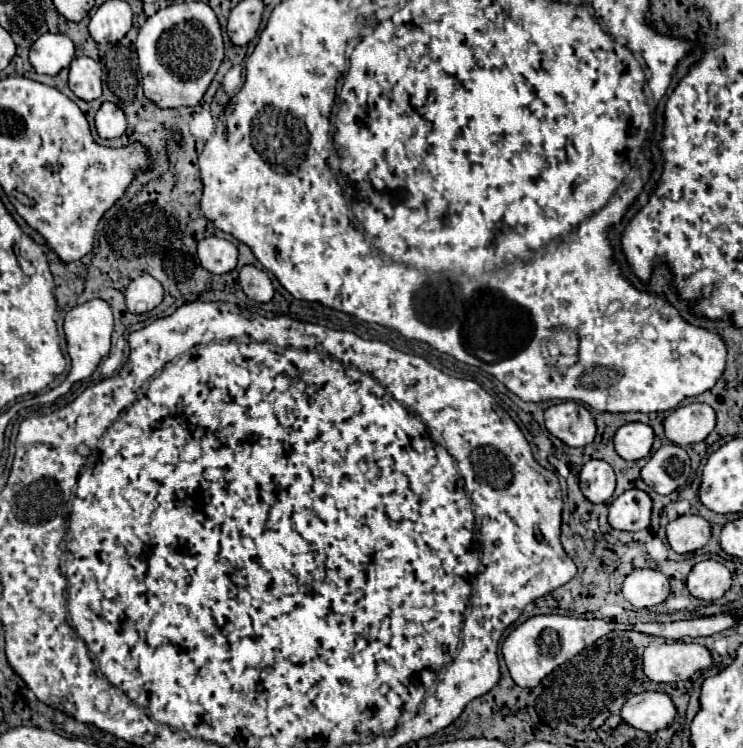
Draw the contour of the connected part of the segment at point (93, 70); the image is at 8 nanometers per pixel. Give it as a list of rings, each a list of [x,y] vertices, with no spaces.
[[[75,57],[69,65],[69,89],[83,101],[101,97],[101,65],[91,57]]]

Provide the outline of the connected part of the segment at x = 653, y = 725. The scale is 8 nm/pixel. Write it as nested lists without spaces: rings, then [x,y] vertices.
[[[645,691],[633,695],[621,709],[621,719],[643,731],[661,731],[667,729],[677,715],[675,703],[667,693]]]

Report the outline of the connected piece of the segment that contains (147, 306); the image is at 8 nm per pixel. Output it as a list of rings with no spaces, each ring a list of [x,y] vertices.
[[[143,275],[131,281],[125,297],[131,313],[149,313],[163,301],[163,285],[151,275]]]

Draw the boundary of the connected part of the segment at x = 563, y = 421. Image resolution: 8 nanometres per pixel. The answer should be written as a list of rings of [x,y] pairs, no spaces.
[[[573,401],[549,407],[545,411],[545,427],[569,447],[585,447],[595,439],[595,421],[591,413]]]

